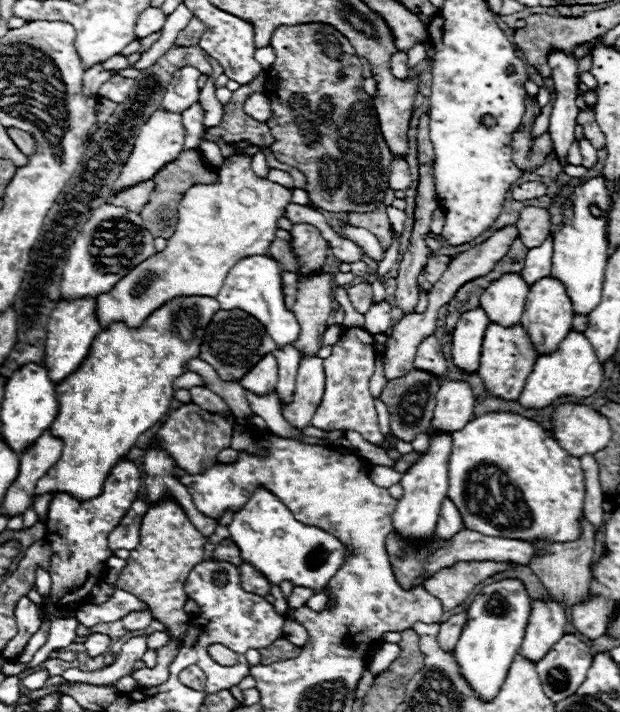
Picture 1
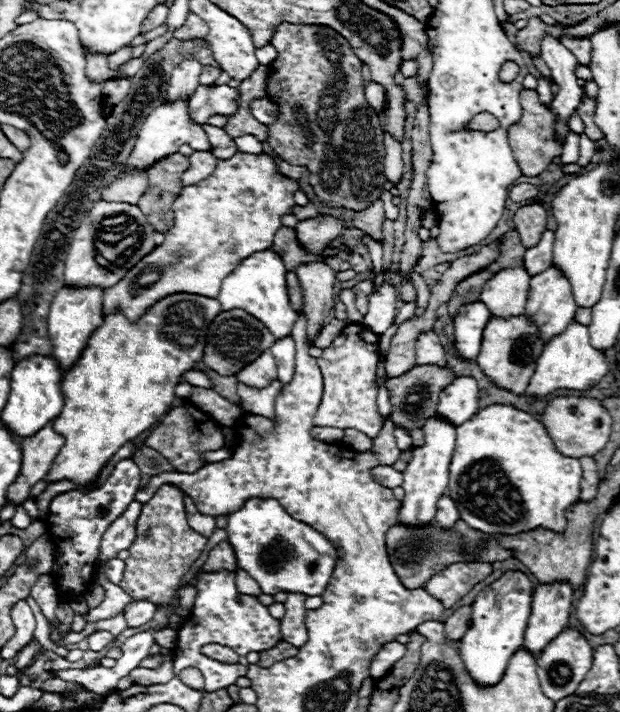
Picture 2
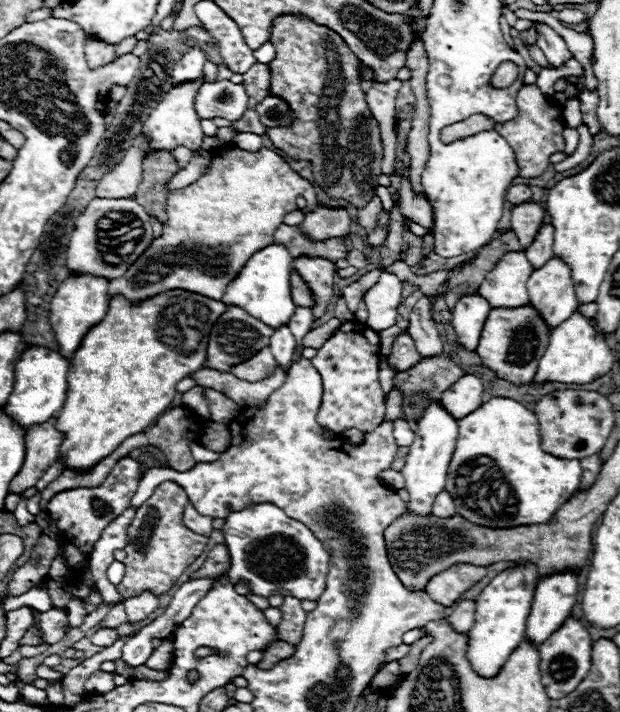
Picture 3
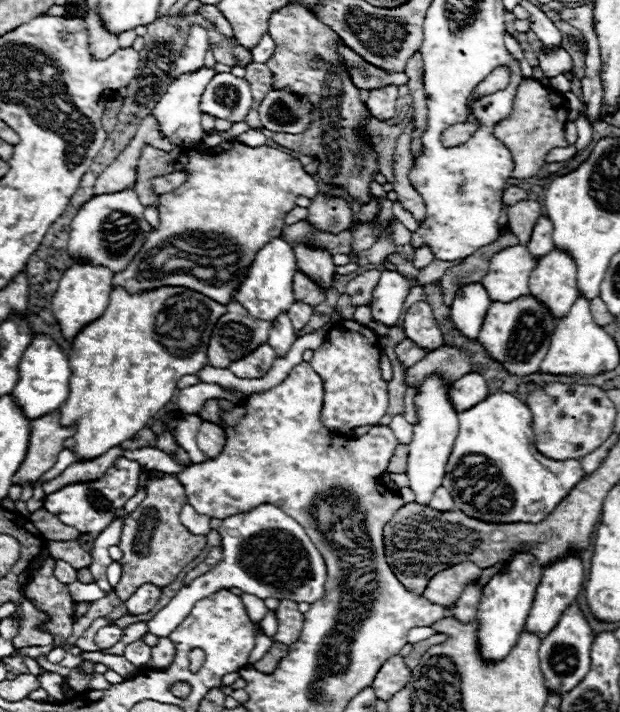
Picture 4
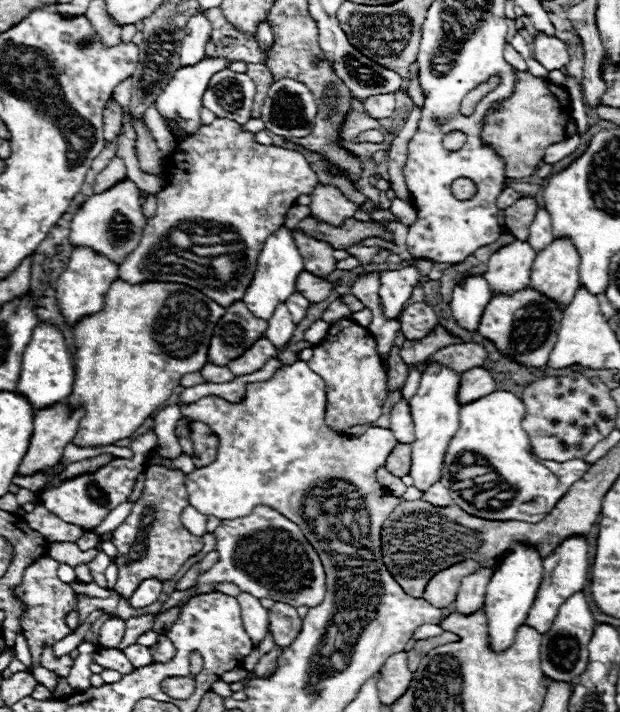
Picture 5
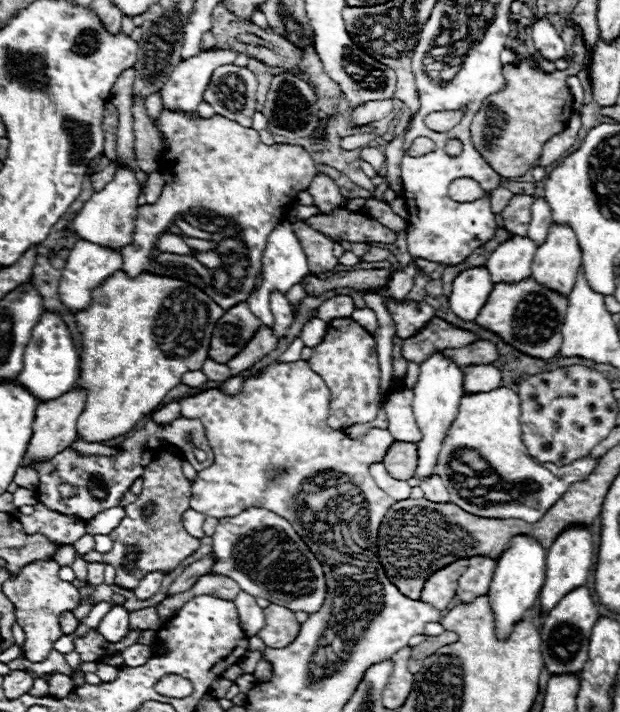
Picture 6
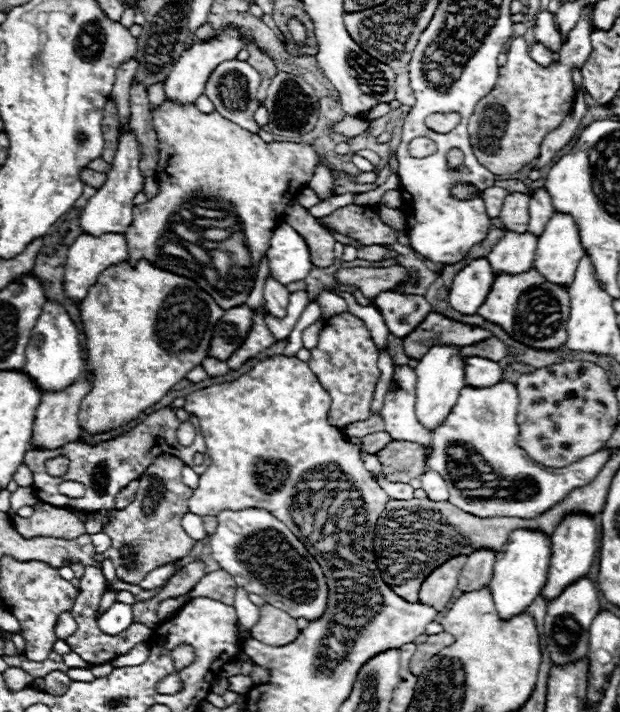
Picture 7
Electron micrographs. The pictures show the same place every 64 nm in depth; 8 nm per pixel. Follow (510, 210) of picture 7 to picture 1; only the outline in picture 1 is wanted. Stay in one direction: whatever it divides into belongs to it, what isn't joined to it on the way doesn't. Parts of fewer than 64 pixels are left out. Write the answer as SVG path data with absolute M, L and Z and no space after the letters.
M526 206L520 210L516 228L520 234L520 240L526 248L540 246L544 238L550 234L550 214L544 208L538 206Z

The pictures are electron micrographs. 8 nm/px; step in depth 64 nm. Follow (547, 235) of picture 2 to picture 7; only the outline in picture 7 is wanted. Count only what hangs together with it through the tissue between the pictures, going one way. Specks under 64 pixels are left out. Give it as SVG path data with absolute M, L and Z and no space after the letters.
M536 188L530 194L530 222L528 222L528 230L536 236L540 236L540 230L544 230L544 224L548 222L548 218L552 216L554 206L552 200L546 192L546 188Z

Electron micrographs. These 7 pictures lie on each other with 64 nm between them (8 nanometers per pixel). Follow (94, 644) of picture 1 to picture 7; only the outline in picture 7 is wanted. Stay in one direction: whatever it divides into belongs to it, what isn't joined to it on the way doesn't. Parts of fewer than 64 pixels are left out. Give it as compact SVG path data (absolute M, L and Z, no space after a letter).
M114 602L98 620L100 630L106 634L118 634L132 624L132 606L124 602Z

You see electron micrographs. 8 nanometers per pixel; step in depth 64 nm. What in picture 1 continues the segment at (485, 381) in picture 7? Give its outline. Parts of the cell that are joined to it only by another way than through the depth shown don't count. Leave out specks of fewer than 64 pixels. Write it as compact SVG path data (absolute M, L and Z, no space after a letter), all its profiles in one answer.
M444 382L444 386L440 386L440 394L436 396L436 414L430 430L456 432L464 428L474 416L474 406L476 398L468 382Z

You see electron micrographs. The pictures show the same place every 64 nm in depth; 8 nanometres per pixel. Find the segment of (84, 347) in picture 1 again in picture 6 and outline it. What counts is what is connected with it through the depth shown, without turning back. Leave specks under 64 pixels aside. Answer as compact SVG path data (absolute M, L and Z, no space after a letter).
M78 240L74 244L74 248L68 254L66 260L66 268L62 272L62 280L60 280L60 300L72 310L78 312L86 306L90 306L92 302L92 290L104 280L108 278L114 270L118 270L122 266L122 250L114 250L110 246L98 246L86 240Z

